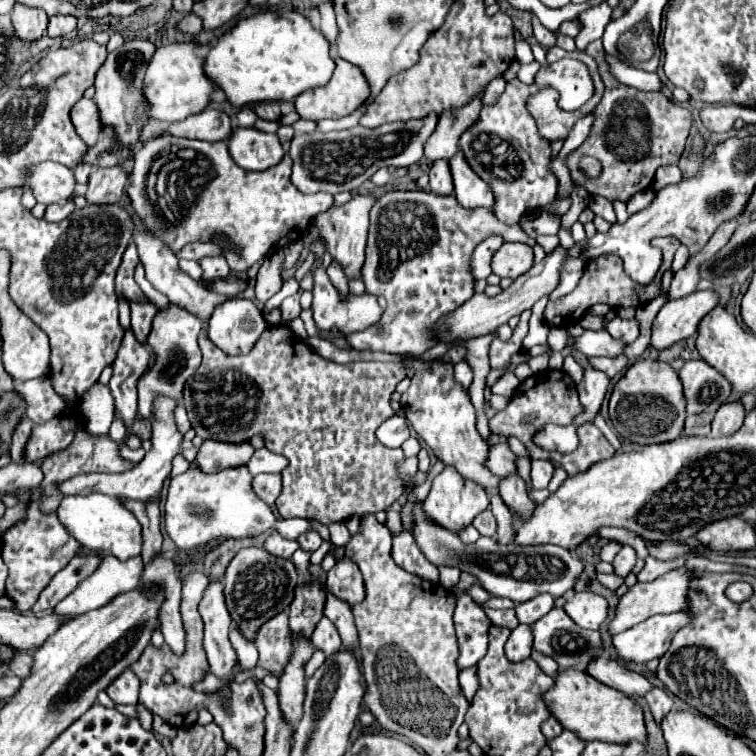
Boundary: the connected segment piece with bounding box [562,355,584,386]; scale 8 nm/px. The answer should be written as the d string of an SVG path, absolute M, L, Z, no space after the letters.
M571 355L565 358L562 370L571 377L575 386L577 386L583 378L583 368Z

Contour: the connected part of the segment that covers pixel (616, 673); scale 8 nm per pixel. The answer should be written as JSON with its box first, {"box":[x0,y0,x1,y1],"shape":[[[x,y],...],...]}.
{"box":[586,657,652,697],"shape":[[[608,657],[592,659],[592,663],[588,663],[588,667],[586,667],[586,673],[608,687],[622,691],[628,697],[642,697],[642,695],[646,695],[646,691],[652,689],[650,681],[644,675],[630,671],[624,665],[620,665],[618,661],[608,659]]]}

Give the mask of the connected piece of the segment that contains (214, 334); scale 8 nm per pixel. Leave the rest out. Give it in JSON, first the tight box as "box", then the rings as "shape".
{"box":[208,299,268,355],"shape":[[[228,299],[214,309],[208,323],[208,337],[226,355],[246,355],[266,327],[268,323],[254,301]]]}

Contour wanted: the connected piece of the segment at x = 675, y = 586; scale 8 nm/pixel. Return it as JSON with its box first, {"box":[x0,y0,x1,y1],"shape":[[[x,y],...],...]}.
{"box":[608,567,696,635],"shape":[[[680,567],[680,569],[674,569],[674,571],[668,571],[666,575],[650,581],[650,583],[636,583],[634,587],[628,589],[626,595],[620,597],[618,605],[616,605],[616,615],[614,619],[608,623],[608,633],[610,635],[618,635],[638,623],[642,623],[644,619],[652,617],[652,615],[666,615],[666,613],[672,613],[672,611],[678,611],[682,609],[686,603],[688,603],[688,583],[690,579],[696,577],[696,571],[692,569],[686,569],[686,567]]]}

